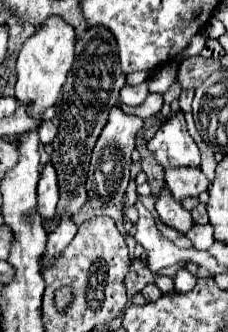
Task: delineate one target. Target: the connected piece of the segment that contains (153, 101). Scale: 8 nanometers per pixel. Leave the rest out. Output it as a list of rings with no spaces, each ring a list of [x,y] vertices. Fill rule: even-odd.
[[[148,94],[148,98],[144,100],[144,104],[140,104],[140,106],[128,106],[128,104],[124,104],[124,102],[118,102],[116,106],[118,106],[124,114],[132,114],[132,116],[138,116],[138,118],[148,118],[148,116],[152,116],[154,112],[158,112],[158,110],[162,108],[162,104],[164,104],[162,94]]]

